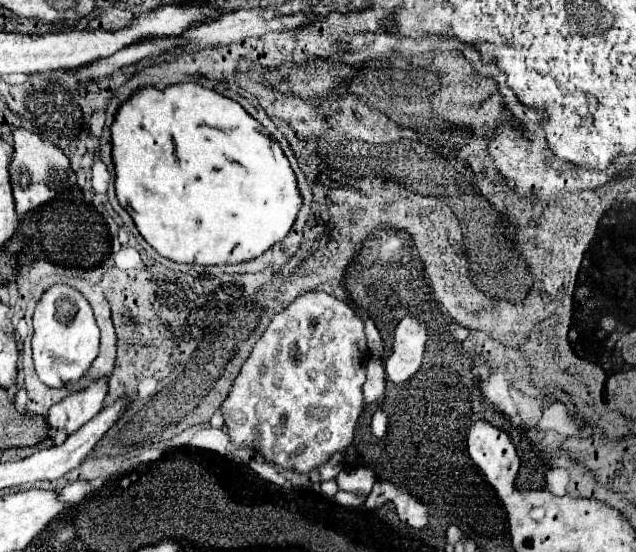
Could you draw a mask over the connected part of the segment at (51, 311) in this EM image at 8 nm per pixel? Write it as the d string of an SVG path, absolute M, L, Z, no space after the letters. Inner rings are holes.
M56 284L44 292L34 312L32 336L34 368L50 388L64 388L82 380L100 352L100 330L86 298L68 284Z

